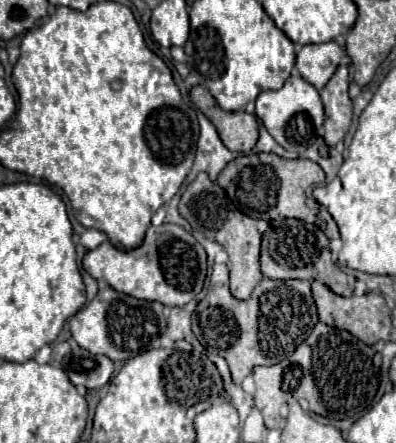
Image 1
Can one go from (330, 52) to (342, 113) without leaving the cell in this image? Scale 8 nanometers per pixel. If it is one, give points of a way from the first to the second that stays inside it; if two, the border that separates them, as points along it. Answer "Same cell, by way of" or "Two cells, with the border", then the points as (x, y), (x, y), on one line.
Two cells, with the border (319, 91), (324, 88), (328, 80), (332, 78), (334, 72), (339, 68), (339, 65), (343, 63)

